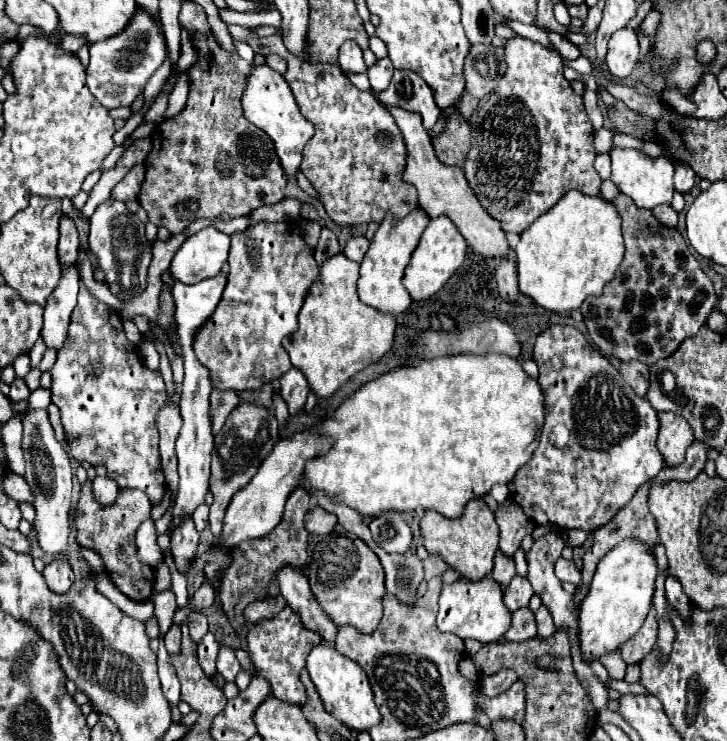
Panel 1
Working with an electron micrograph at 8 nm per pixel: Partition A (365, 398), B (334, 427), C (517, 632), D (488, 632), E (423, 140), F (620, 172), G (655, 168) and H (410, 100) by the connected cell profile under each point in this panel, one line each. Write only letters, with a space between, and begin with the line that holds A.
A B
C
D
E
F G
H

